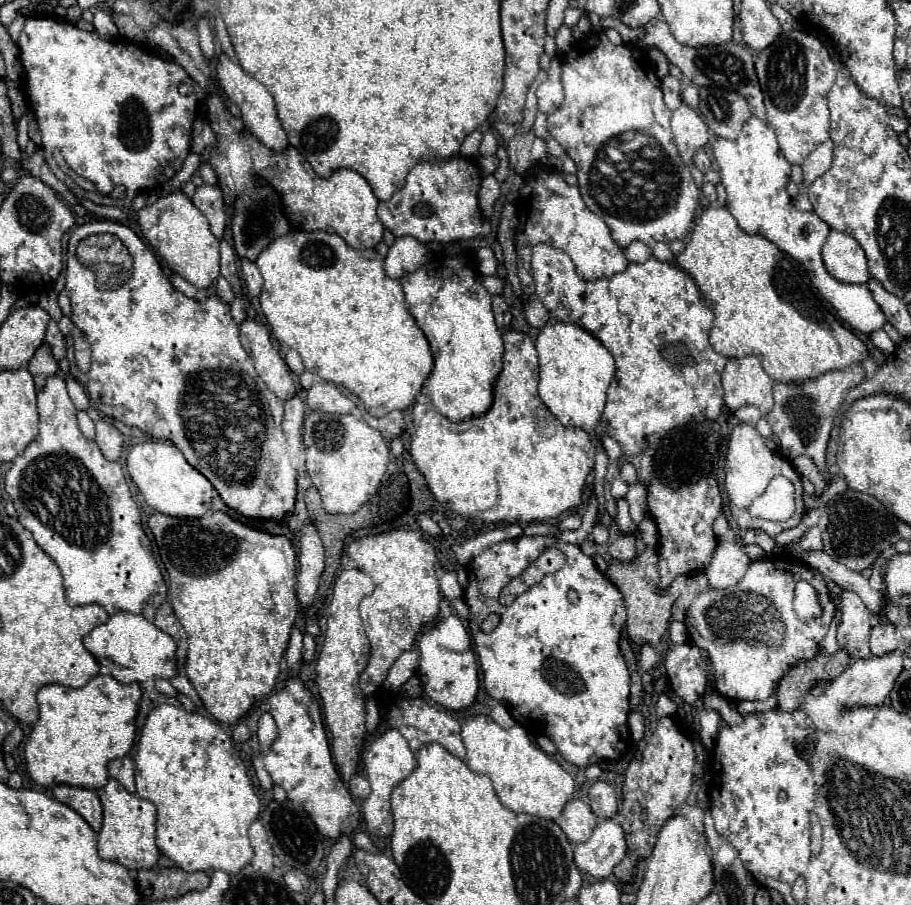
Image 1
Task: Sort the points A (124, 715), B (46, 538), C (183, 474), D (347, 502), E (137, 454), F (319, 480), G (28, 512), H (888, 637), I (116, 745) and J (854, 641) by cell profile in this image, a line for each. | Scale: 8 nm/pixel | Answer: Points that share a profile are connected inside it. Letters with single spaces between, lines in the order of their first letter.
A I
B G
C E
D F
H
J

